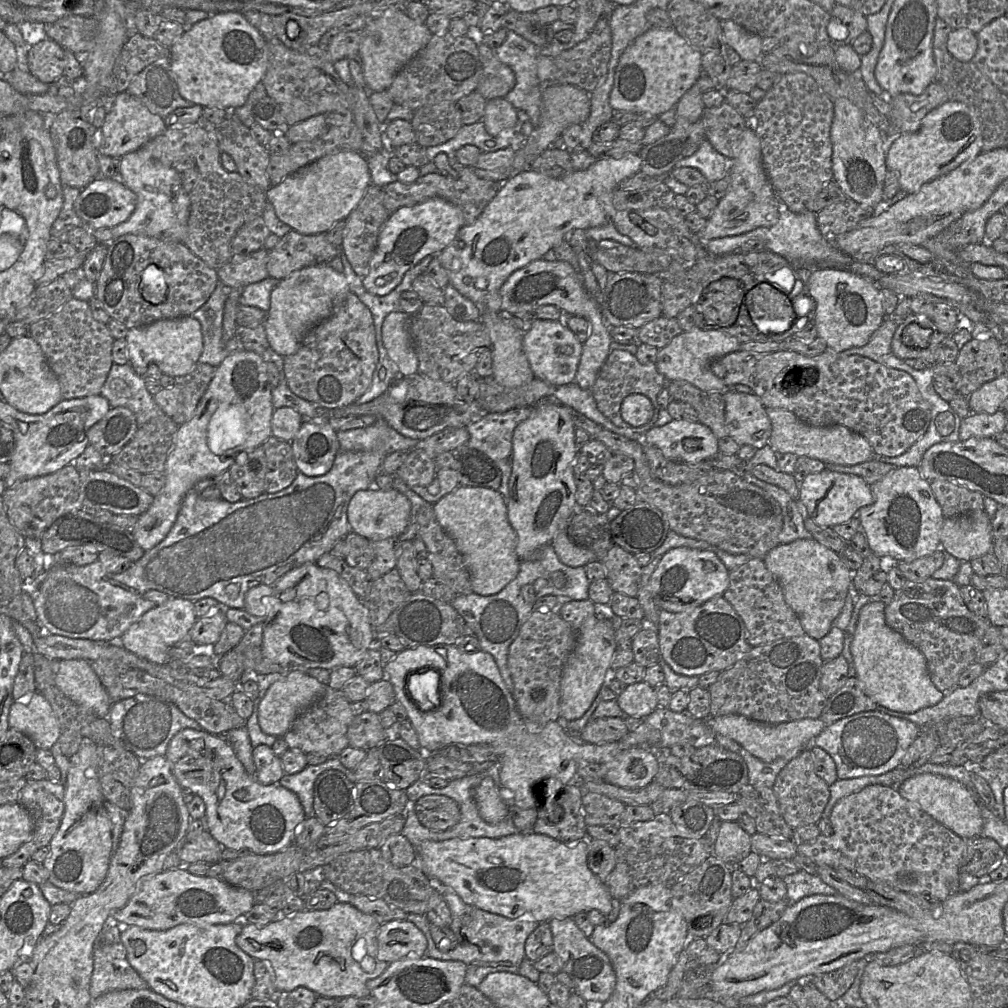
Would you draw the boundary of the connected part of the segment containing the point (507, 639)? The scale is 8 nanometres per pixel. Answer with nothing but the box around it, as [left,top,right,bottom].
[450,544,590,695]

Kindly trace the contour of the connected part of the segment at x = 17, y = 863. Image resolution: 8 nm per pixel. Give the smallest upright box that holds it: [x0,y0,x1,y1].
[2,779,65,868]

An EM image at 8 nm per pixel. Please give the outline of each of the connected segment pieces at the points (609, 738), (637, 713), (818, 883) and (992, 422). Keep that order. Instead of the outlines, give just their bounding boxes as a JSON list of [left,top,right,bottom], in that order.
[[580,717,629,744],[617,681,659,718],[783,870,838,904],[959,409,1005,440]]

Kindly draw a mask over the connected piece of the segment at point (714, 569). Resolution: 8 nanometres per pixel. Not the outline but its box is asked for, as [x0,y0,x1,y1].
[651,547,729,612]

